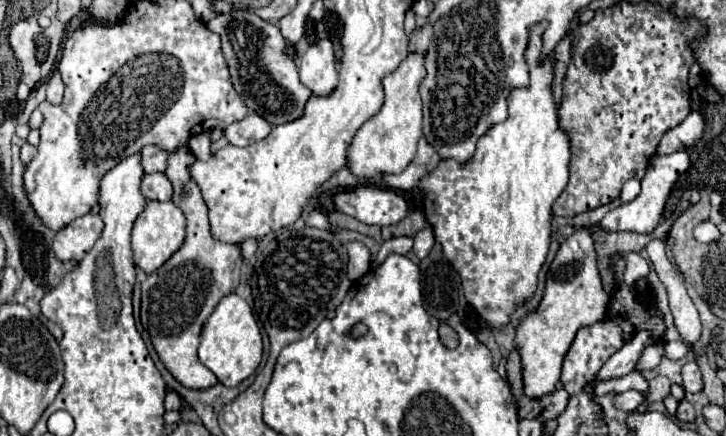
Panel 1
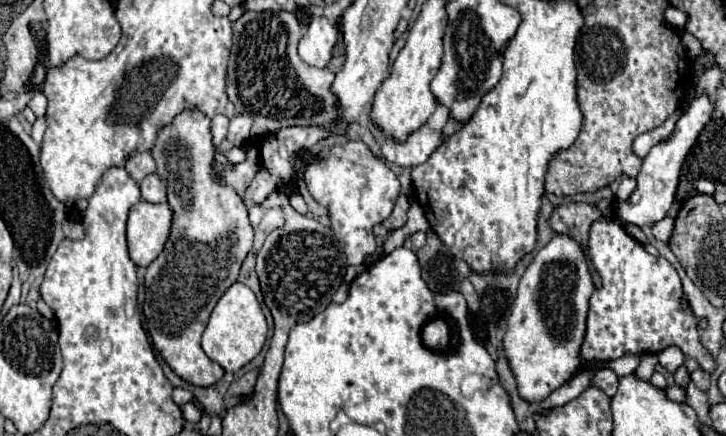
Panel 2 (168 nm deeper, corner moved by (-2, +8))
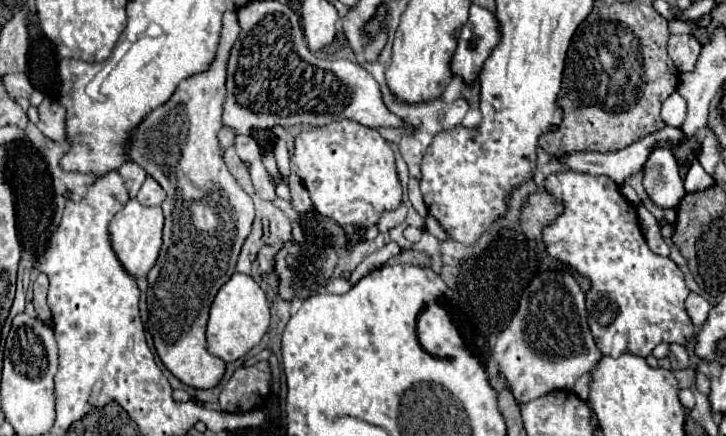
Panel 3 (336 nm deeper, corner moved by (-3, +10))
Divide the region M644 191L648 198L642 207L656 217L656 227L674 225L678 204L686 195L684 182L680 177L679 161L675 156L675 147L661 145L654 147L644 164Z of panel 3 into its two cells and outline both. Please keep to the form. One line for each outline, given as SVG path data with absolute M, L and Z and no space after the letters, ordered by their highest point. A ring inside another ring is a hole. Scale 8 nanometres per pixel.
M674 146L654 147L641 174L644 191L655 205L661 208L678 208L686 191L680 177L679 161L675 156Z
M646 198L645 201L642 203L642 207L645 207L656 217L656 221L658 223L655 223L656 227L659 227L659 229L665 227L665 225L674 225L675 220L677 217L677 210L675 208L661 208L655 205L652 200L649 198Z

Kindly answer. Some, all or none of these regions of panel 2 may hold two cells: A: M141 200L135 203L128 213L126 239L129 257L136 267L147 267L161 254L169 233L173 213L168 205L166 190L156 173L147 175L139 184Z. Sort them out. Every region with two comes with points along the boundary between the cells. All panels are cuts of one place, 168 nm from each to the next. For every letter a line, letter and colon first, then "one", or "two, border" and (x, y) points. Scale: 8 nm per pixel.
A: two, border (141, 200), (153, 203), (167, 202)

